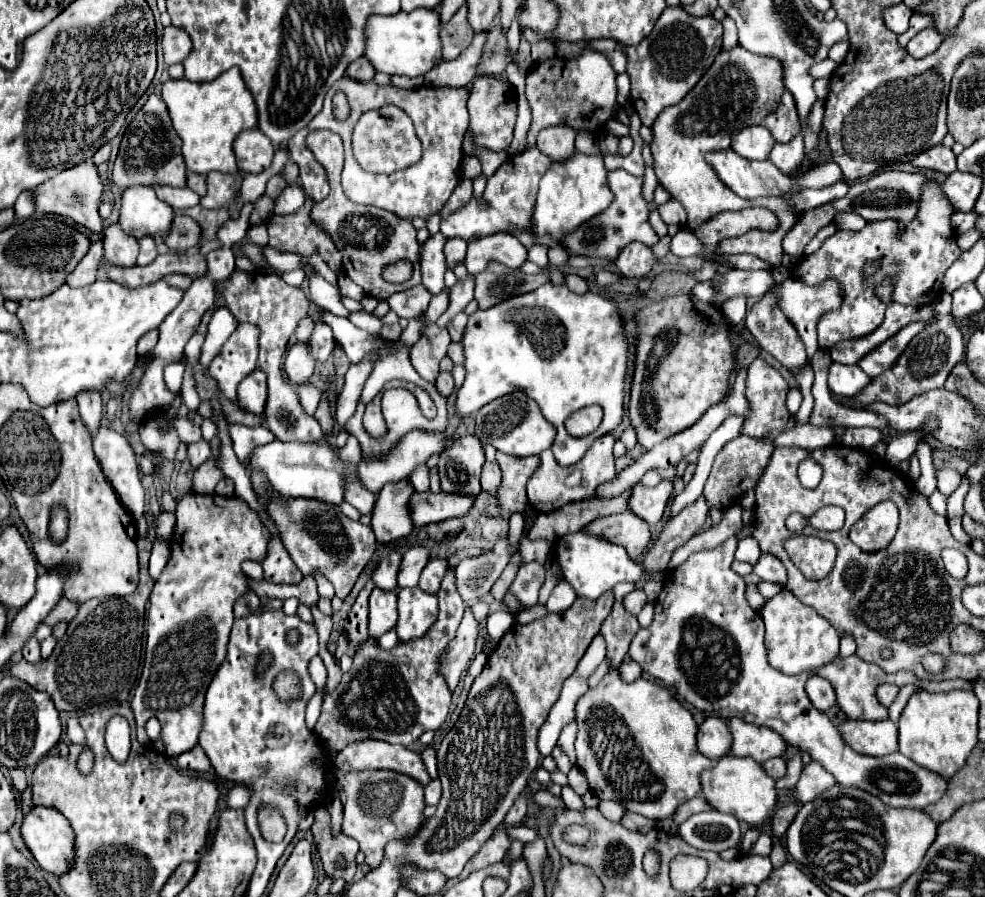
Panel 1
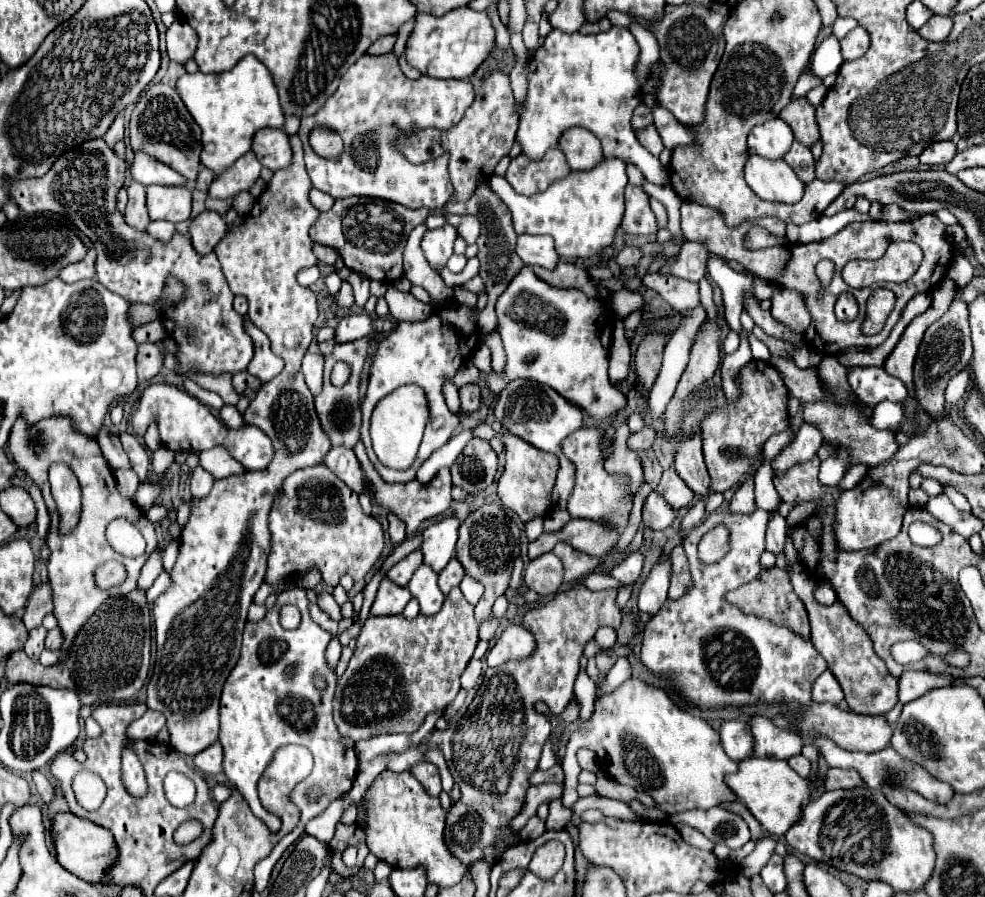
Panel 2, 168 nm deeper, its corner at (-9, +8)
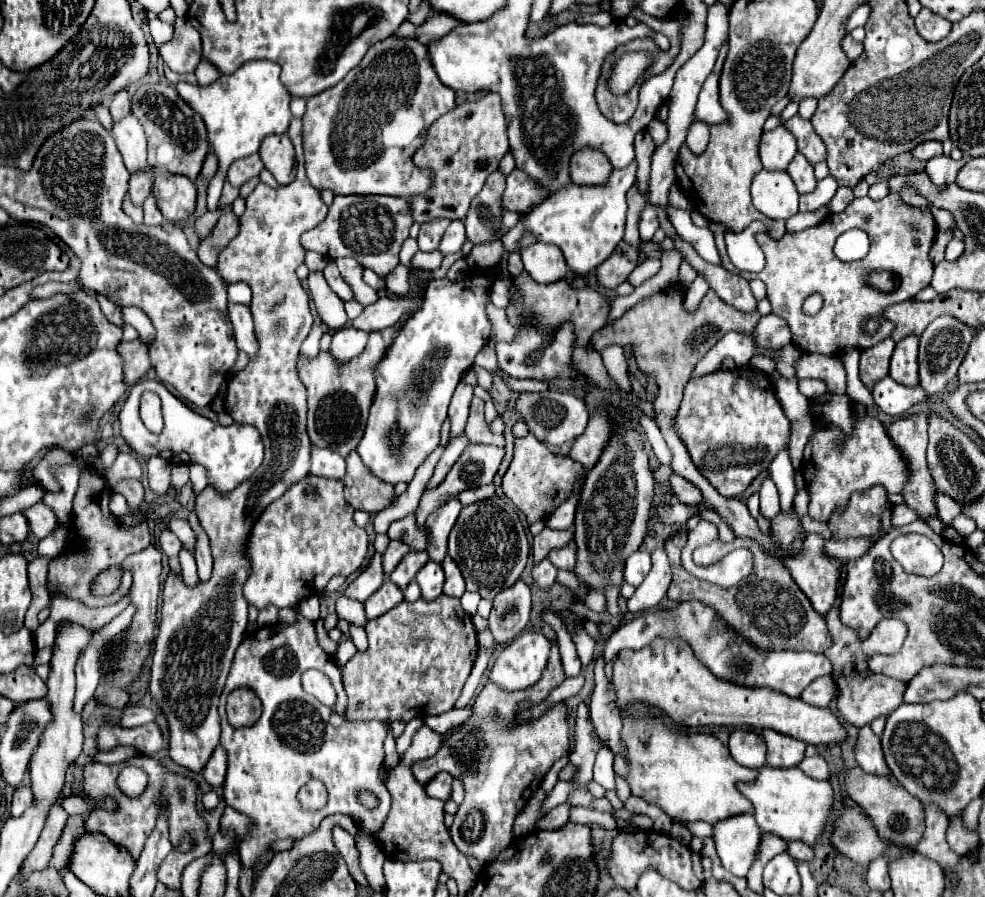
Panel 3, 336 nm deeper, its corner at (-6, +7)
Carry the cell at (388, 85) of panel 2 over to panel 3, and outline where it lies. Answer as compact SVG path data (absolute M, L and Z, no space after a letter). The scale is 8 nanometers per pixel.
M385 38L383 42L371 46L371 50L367 50L367 54L363 56L363 60L333 88L327 88L323 94L317 94L315 98L307 100L307 110L303 114L303 150L305 150L305 170L307 170L307 178L309 182L317 188L317 190L333 190L335 196L339 194L359 194L359 196L369 196L369 194L385 194L385 196L397 196L397 198L405 198L411 200L413 196L425 194L433 184L435 184L435 172L431 172L429 168L419 168L413 164L413 154L415 150L423 144L425 134L429 130L429 126L443 114L451 112L455 108L455 90L443 86L427 58L427 48L425 44L419 44L417 40L411 38Z

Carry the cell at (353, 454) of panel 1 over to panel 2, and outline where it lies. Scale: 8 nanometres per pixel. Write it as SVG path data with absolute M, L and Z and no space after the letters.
M332 447L324 457L324 465L336 477L340 477L354 493L358 493L358 495L366 493L366 479L364 479L364 473L362 473L360 463L352 449Z

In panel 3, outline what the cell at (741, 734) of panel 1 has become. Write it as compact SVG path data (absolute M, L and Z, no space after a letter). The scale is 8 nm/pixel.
M761 730L761 736L767 744L767 764L775 768L791 768L797 766L805 752L805 742L795 740L791 736L779 734L775 730Z

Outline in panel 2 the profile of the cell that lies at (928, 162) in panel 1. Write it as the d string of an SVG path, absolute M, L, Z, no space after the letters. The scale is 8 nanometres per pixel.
M938 141L922 151L920 163L930 165L930 167L940 167L940 165L946 165L956 153L958 151L956 151L956 145L952 141Z

